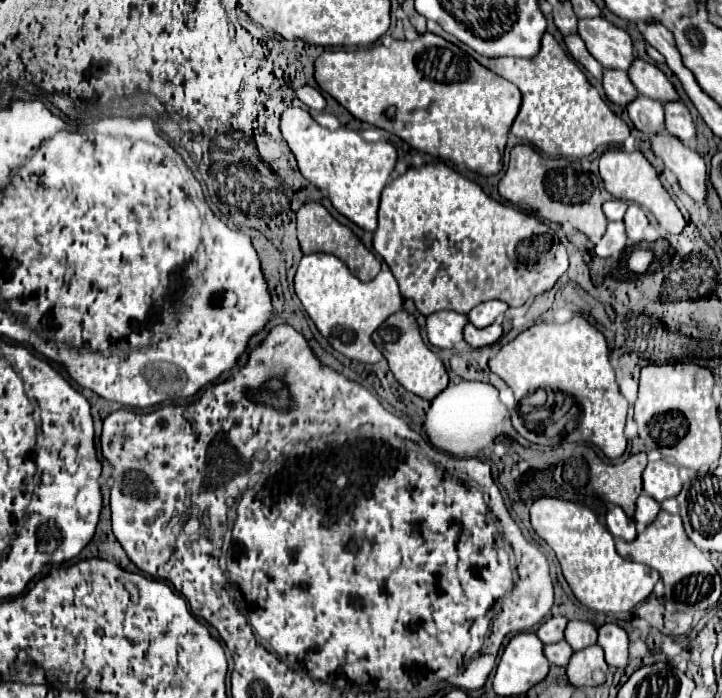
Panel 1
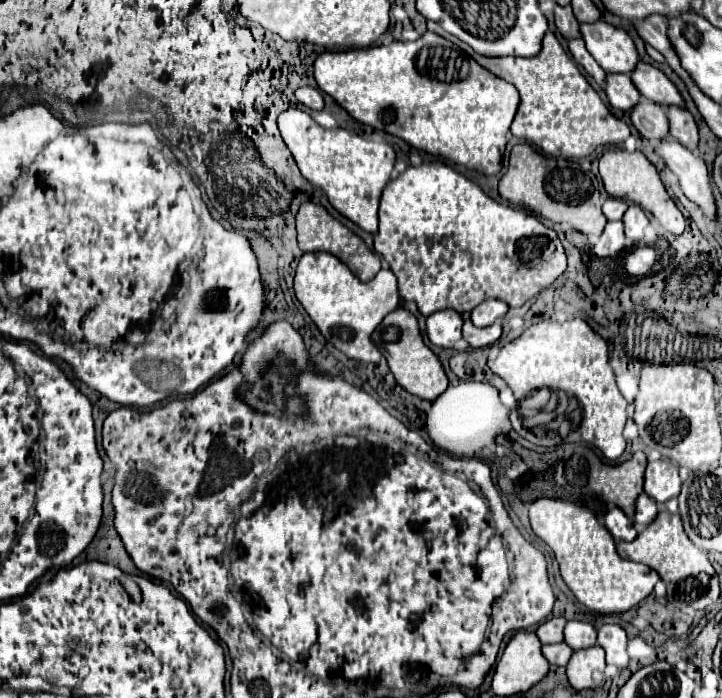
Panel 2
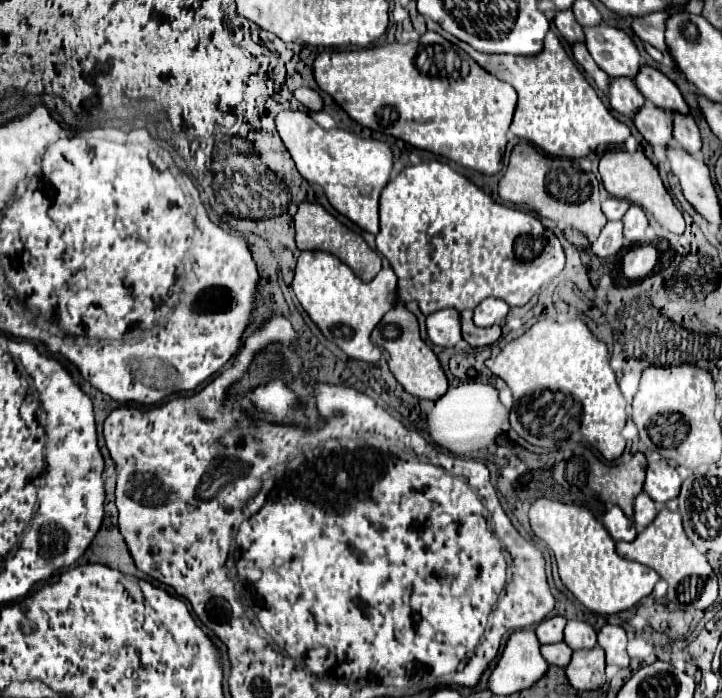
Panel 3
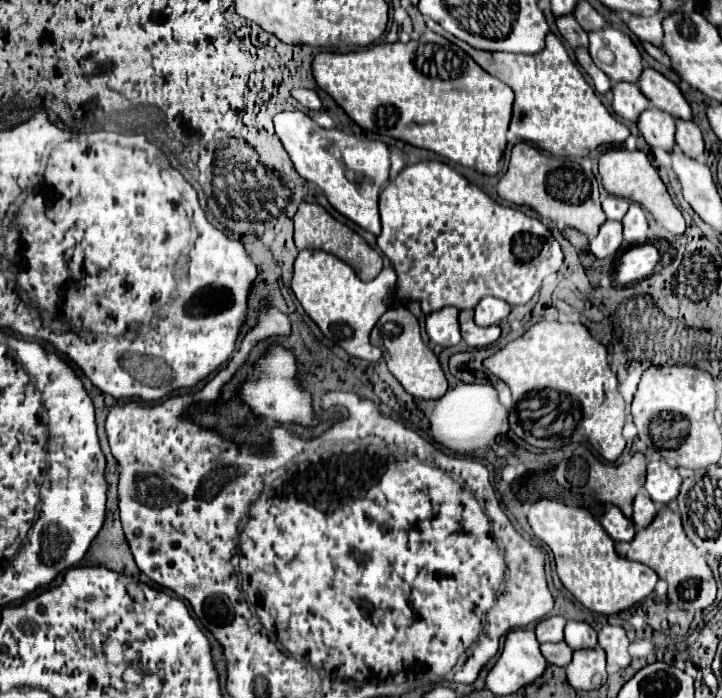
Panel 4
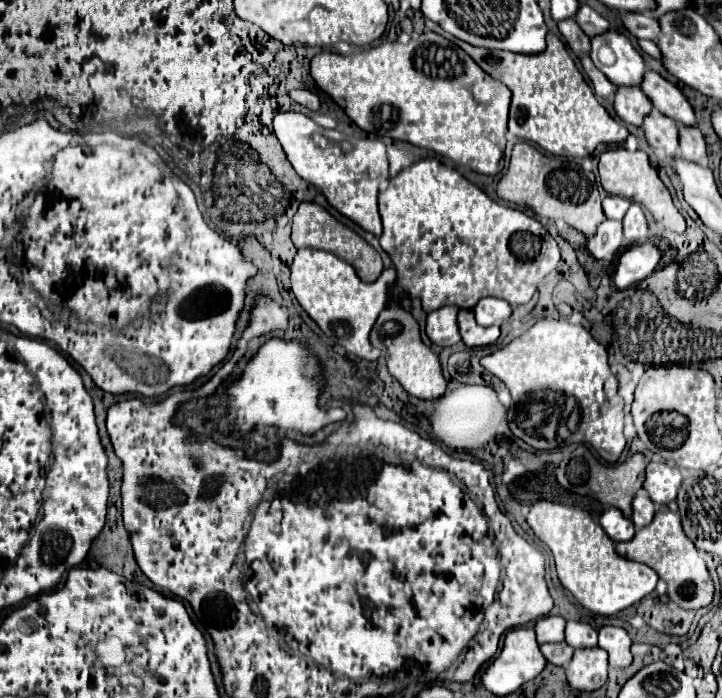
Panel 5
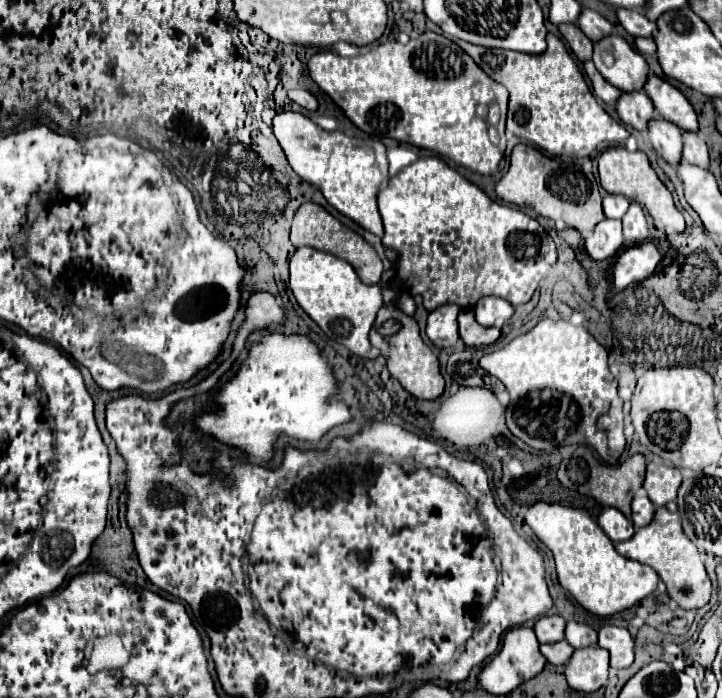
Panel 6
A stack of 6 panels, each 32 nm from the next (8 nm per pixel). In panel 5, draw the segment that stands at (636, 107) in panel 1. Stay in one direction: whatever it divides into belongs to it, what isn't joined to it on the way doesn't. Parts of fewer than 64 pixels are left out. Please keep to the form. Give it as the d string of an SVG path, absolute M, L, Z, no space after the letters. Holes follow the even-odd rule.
M652 112L650 116L644 118L644 134L646 134L646 140L654 146L654 148L660 148L666 152L668 158L676 158L678 156L678 148L680 148L680 142L678 142L678 124L672 122L670 118L662 116L660 112Z

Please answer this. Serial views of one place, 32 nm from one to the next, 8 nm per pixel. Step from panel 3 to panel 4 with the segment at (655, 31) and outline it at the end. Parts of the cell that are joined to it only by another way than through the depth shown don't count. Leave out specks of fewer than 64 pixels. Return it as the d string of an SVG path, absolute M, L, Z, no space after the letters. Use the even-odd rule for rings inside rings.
M656 12L652 16L624 16L626 26L630 28L630 32L634 36L638 36L638 40L646 40L652 42L654 46L660 48L662 44L662 18L666 16L666 12Z

